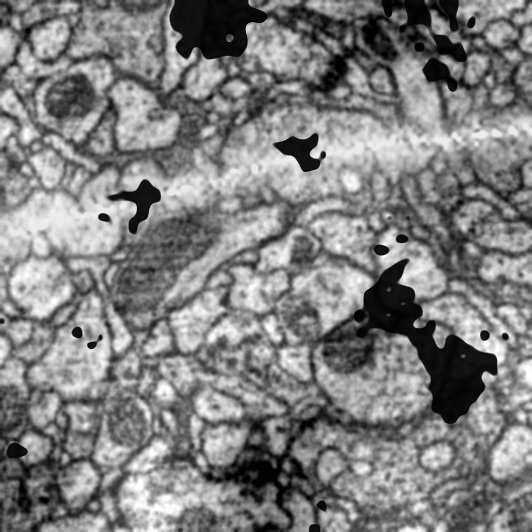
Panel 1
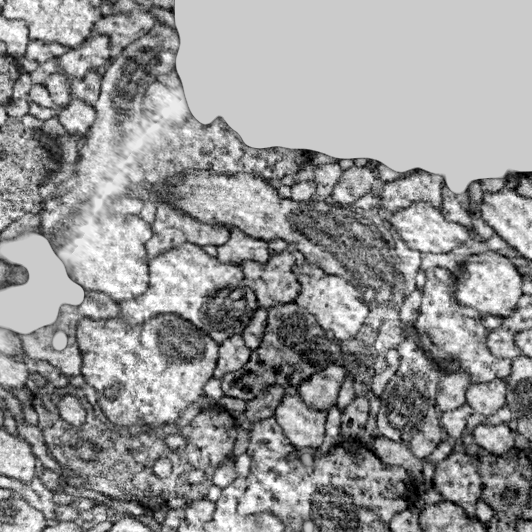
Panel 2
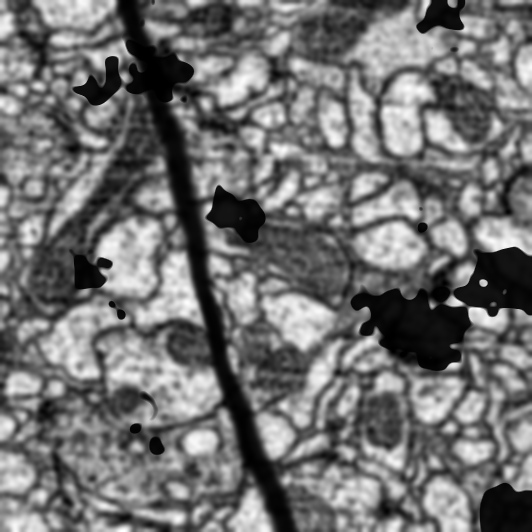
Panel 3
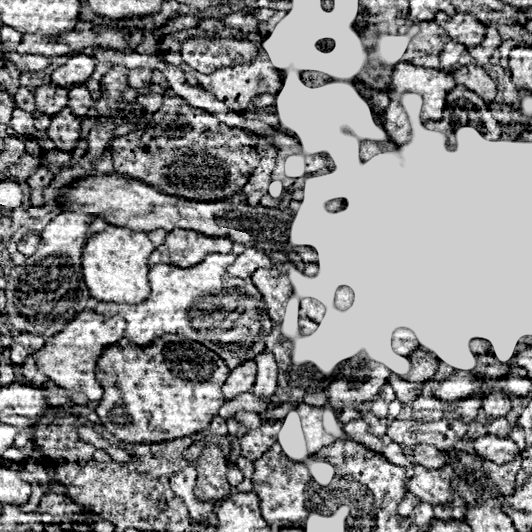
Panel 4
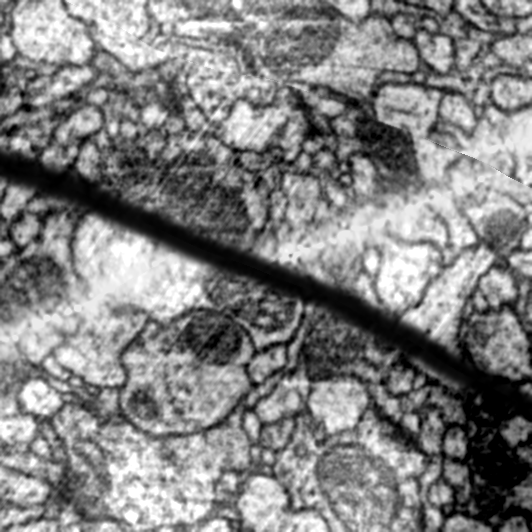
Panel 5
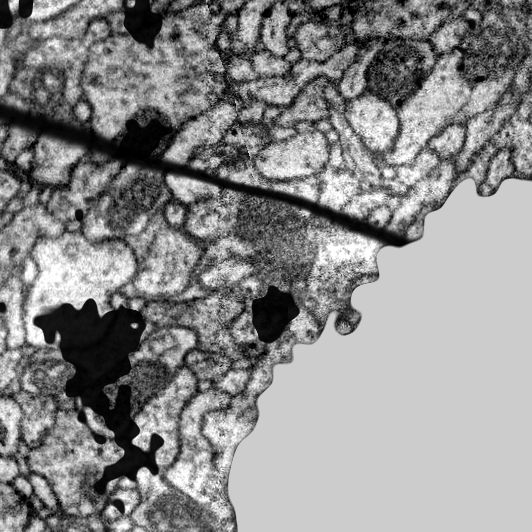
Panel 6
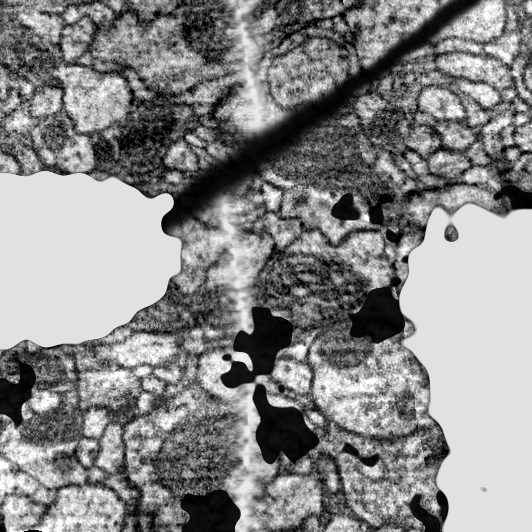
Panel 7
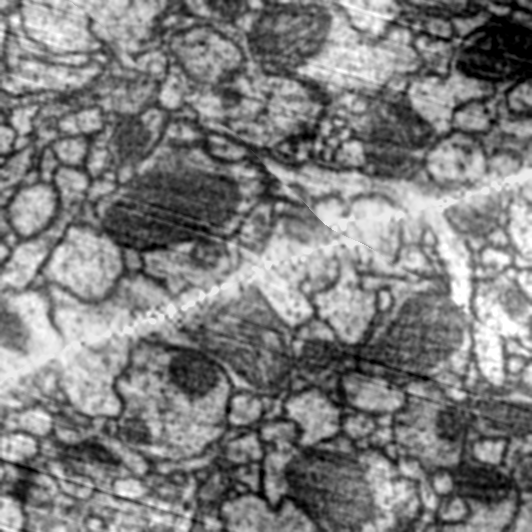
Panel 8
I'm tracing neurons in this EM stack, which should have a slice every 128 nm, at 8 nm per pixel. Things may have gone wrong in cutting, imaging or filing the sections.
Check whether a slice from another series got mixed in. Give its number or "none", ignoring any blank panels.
6

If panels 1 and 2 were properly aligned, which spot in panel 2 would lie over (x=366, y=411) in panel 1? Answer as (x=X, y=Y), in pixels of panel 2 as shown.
(x=163, y=400)

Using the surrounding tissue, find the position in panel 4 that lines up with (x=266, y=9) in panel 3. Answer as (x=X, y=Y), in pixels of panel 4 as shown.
(x=266, y=2)

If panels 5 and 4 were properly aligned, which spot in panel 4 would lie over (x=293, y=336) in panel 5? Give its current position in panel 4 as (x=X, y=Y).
(x=266, y=364)

